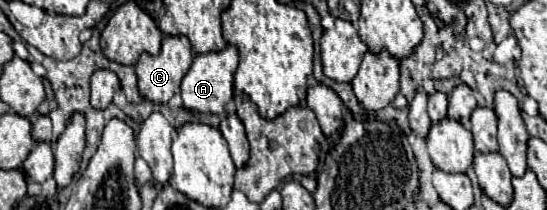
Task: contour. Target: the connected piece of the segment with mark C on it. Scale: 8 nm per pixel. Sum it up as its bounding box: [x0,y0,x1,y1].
[136,35,190,103]

